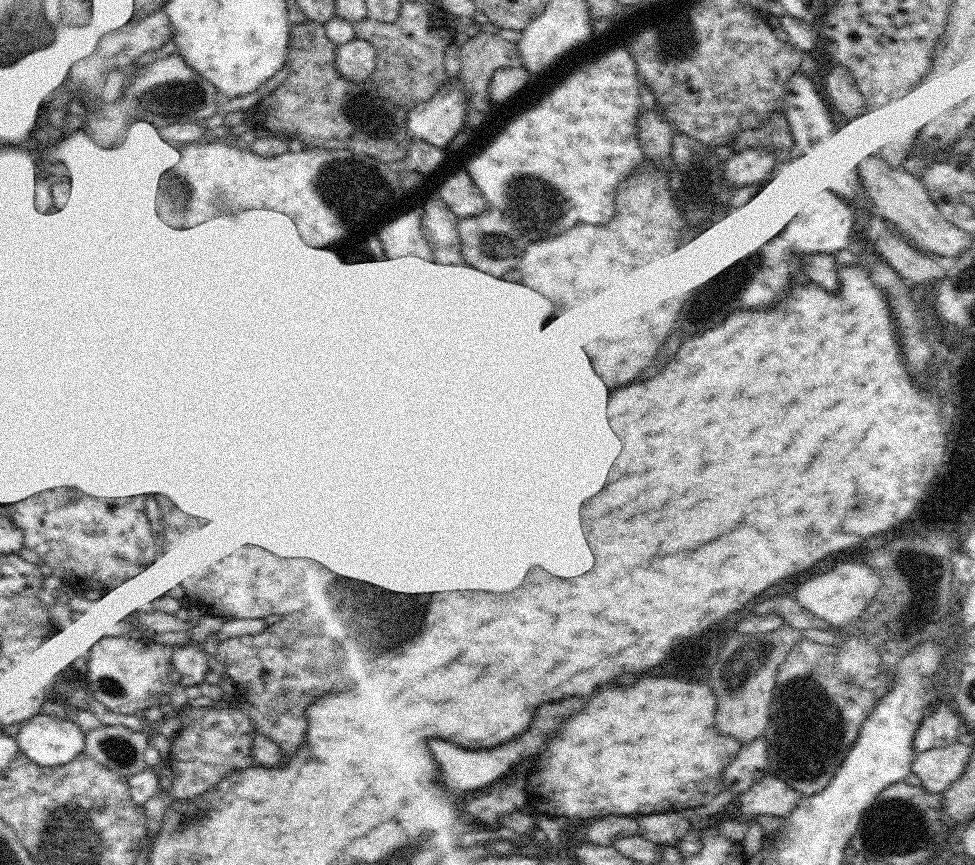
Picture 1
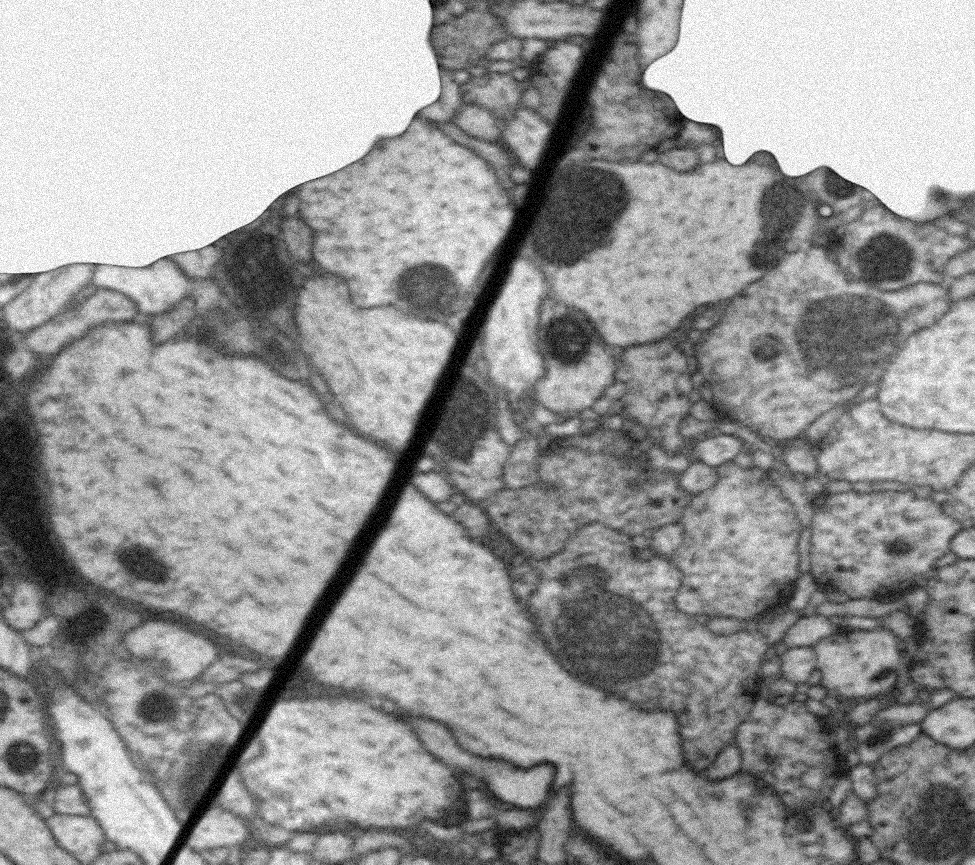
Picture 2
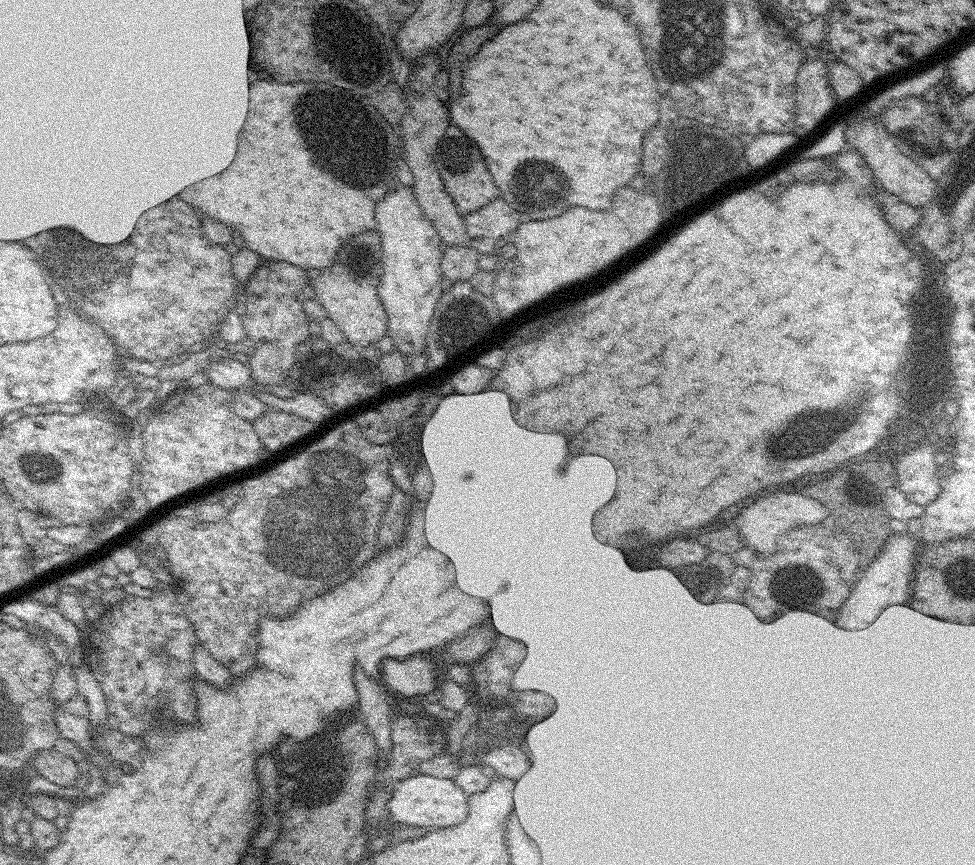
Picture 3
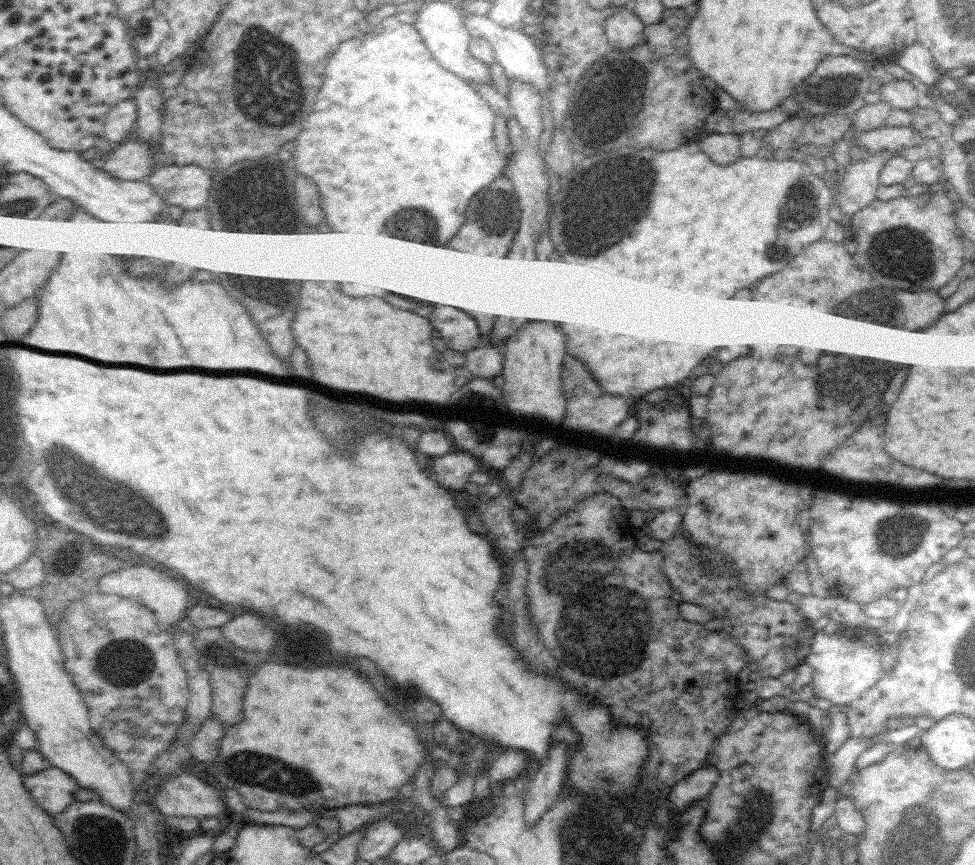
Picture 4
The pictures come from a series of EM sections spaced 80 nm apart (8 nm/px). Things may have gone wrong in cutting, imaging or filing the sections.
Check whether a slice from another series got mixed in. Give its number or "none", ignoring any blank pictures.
none

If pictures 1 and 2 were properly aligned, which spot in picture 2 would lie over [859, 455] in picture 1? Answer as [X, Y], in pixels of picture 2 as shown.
[139, 518]

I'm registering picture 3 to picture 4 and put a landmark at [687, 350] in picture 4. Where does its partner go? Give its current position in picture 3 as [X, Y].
[253, 228]

